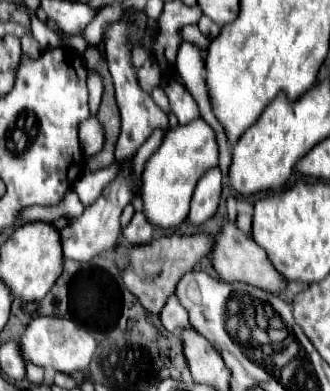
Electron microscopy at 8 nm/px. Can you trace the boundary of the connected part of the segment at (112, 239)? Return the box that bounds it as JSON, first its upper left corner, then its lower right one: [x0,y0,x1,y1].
[61,173,133,261]

